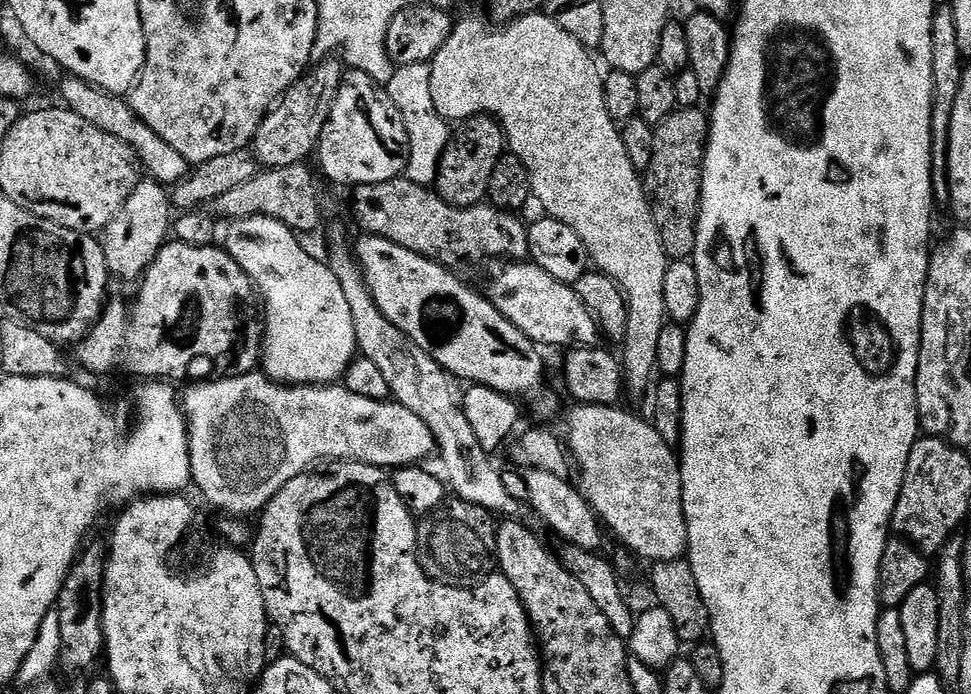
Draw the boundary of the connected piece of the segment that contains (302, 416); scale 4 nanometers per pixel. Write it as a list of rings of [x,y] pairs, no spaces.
[[[259,371],[248,373],[247,376],[234,376],[231,374],[223,377],[225,380],[212,380],[209,384],[196,384],[188,393],[182,396],[182,411],[184,419],[188,422],[188,461],[192,471],[192,484],[197,488],[214,507],[220,512],[228,512],[229,517],[245,518],[244,516],[255,517],[263,512],[264,507],[298,474],[302,474],[321,462],[334,460],[357,460],[363,464],[372,464],[376,468],[395,470],[419,465],[424,462],[428,455],[433,455],[436,448],[436,439],[430,434],[430,430],[424,422],[412,410],[406,410],[406,406],[393,402],[391,399],[375,400],[374,398],[362,398],[362,394],[354,394],[349,388],[343,386],[313,386],[302,384],[289,386],[277,384],[276,381],[268,379]]]

